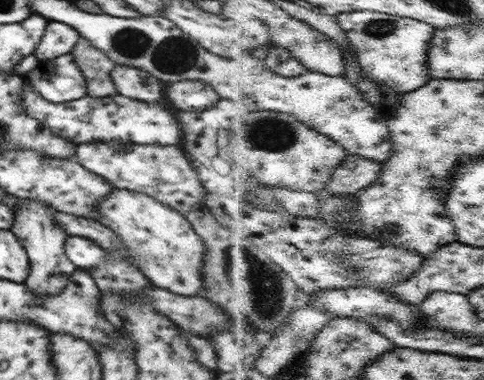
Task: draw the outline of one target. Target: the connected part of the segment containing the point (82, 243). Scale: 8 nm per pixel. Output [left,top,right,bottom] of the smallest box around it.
[65,237,107,271]

